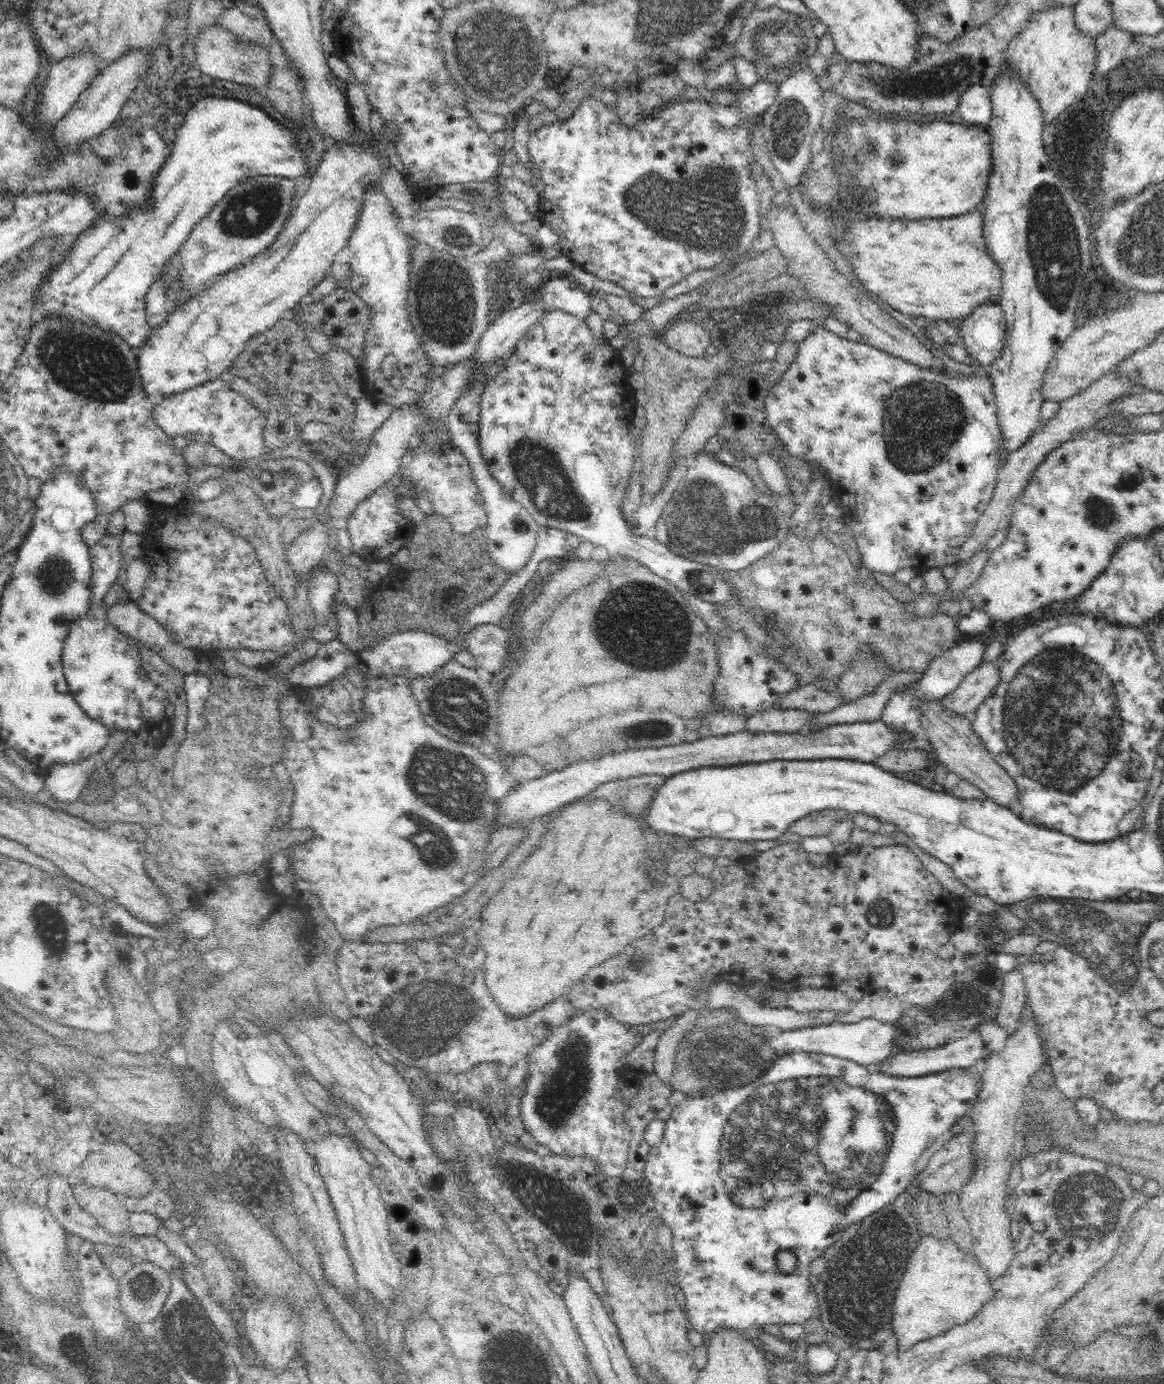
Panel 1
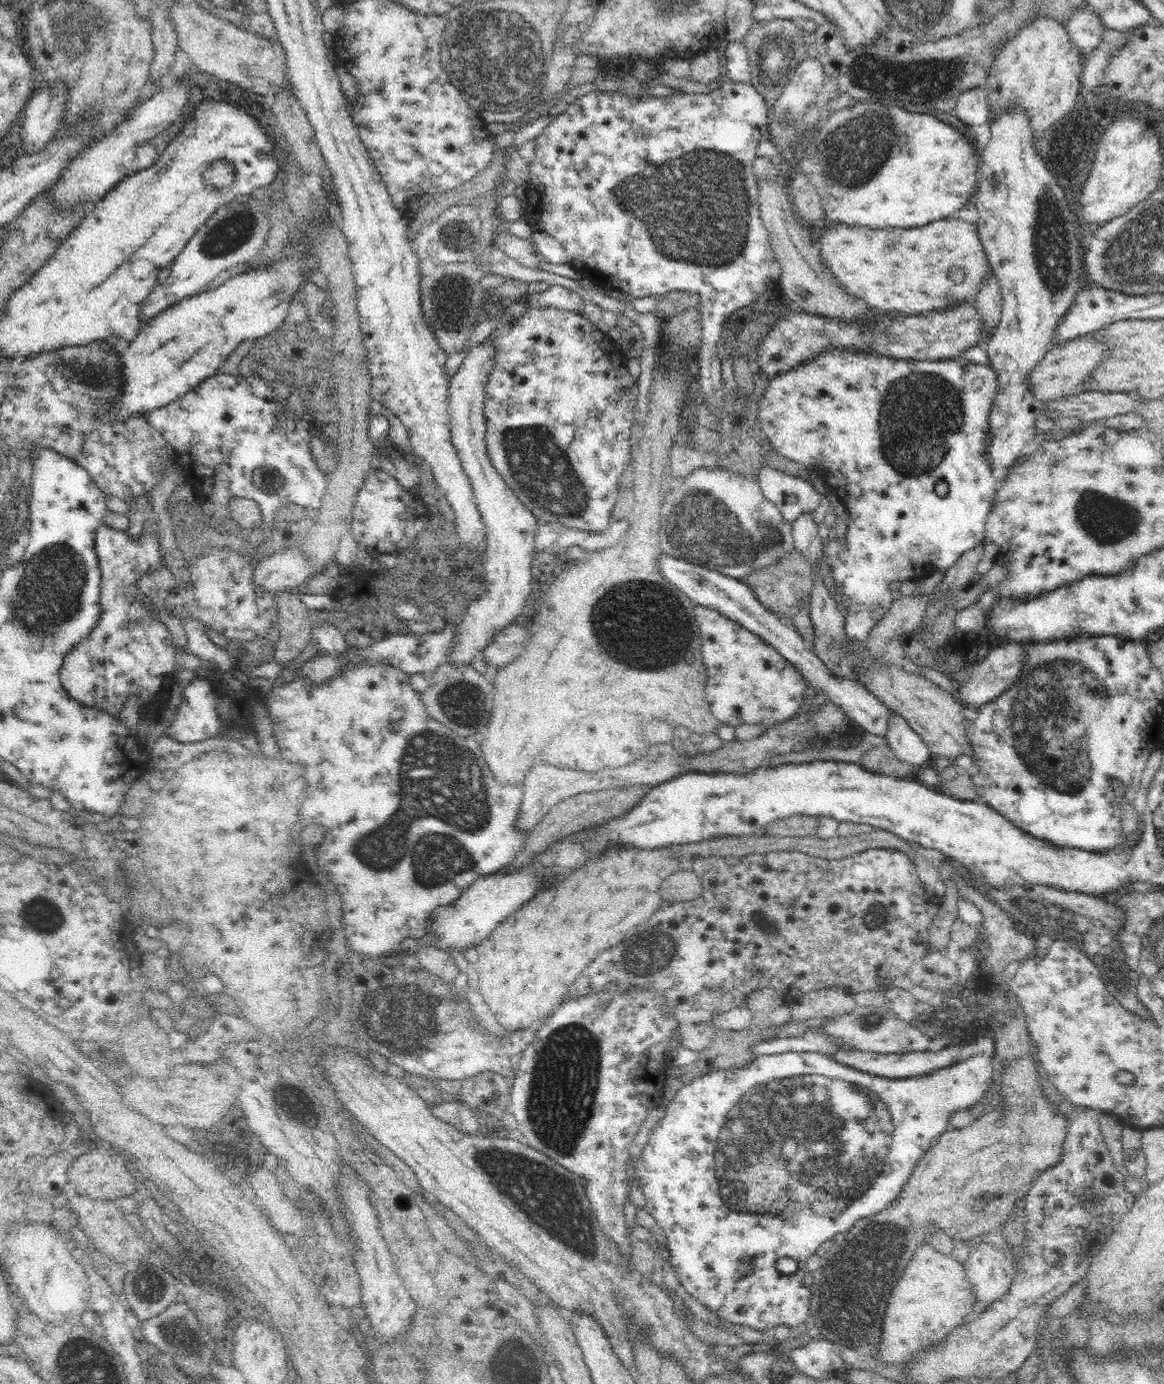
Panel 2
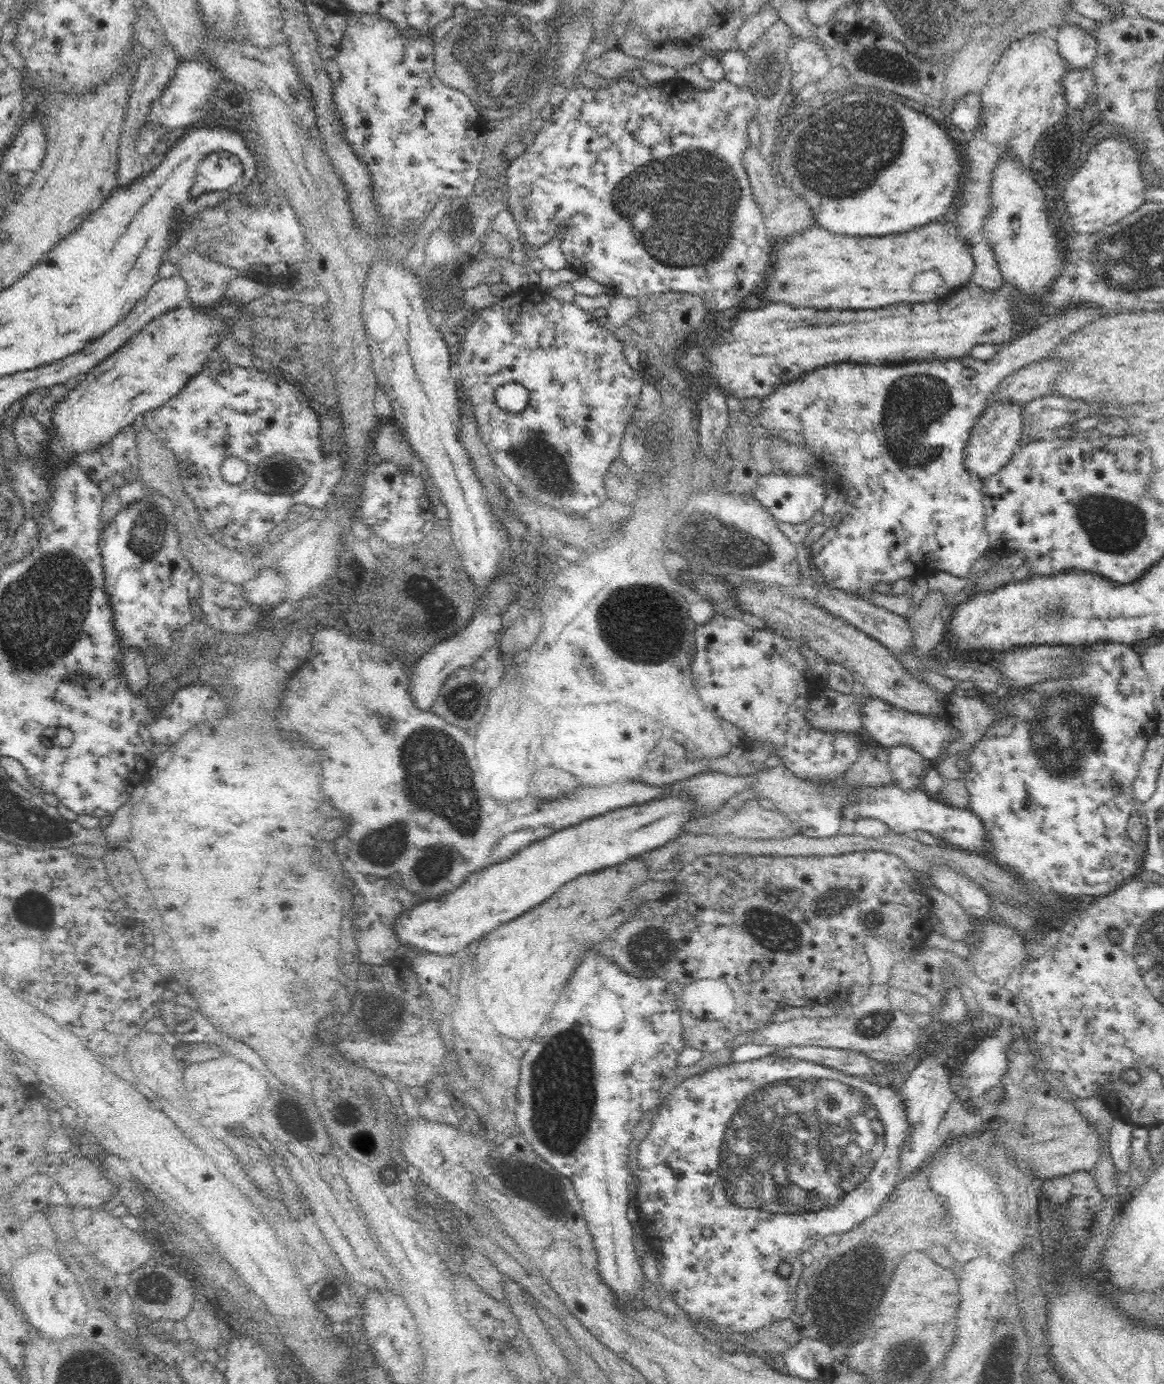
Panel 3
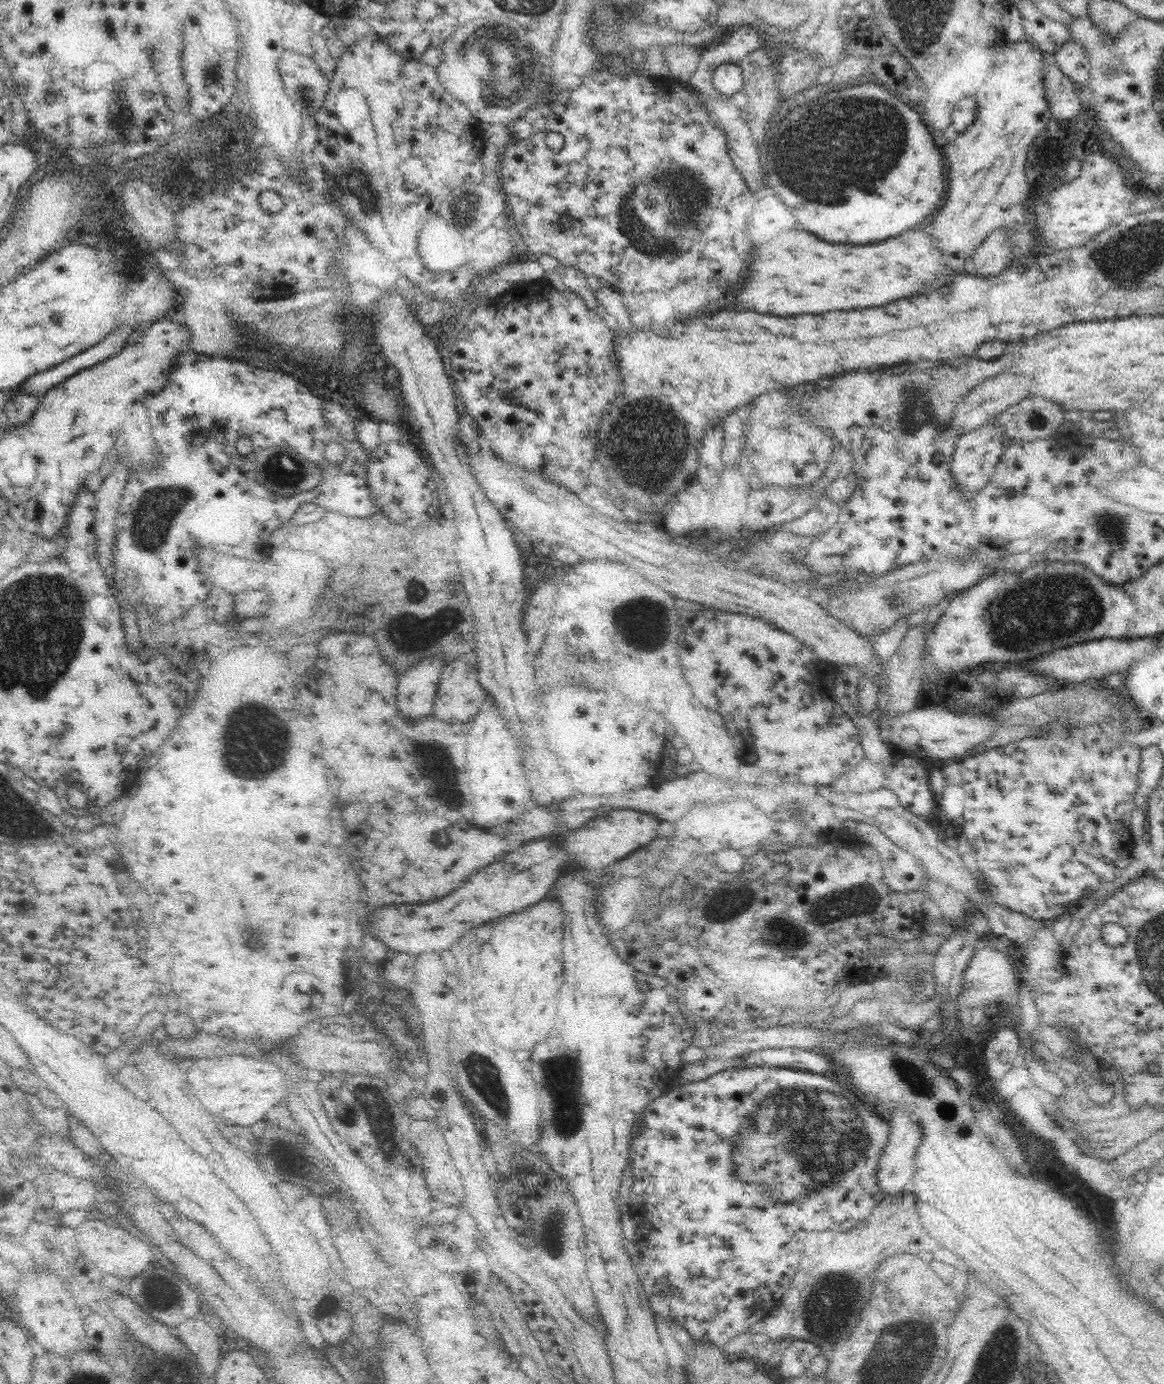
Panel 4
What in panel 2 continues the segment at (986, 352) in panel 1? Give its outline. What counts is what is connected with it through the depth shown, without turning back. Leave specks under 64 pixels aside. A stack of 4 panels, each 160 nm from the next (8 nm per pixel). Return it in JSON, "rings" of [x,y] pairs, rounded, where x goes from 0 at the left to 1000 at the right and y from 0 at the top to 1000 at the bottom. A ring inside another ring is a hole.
{"rings":[[[851,198],[845,202],[845,207],[842,207],[842,210],[838,212],[838,224],[842,225],[842,230],[845,232],[846,239],[850,244],[854,241],[854,238],[857,237],[857,234],[859,231],[861,222],[862,217],[857,202],[856,202],[854,198]]]}

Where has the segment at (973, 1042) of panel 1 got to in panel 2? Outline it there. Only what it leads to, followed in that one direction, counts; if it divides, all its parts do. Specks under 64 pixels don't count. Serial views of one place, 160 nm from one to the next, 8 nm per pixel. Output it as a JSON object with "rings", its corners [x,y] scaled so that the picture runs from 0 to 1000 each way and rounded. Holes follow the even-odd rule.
{"rings":[[[818,753],[803,761],[799,759],[782,759],[778,761],[765,762],[753,761],[753,759],[740,759],[737,758],[722,758],[718,759],[716,762],[713,762],[713,763],[720,766],[720,768],[732,770],[732,772],[735,772],[735,773],[739,773],[746,777],[751,776],[751,777],[759,777],[761,780],[778,780],[797,777],[806,772],[817,771],[820,767],[823,766],[822,763],[826,761],[826,757],[826,756],[825,756],[825,754]]]}

